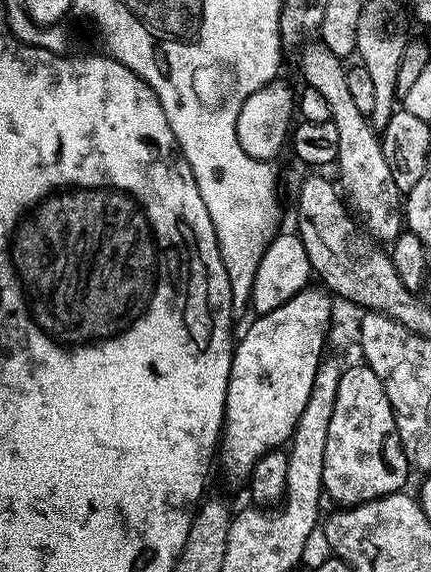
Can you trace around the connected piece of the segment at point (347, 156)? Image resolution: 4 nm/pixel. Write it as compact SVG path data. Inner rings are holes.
M320 41L306 43L299 52L300 59L304 82L311 89L323 93L331 108L331 121L335 129L339 129L339 157L335 170L341 174L339 187L348 206L356 212L359 219L361 214L360 222L374 240L396 239L403 230L403 192L395 185L395 177L391 177L391 169L387 165L385 150L381 148L378 132L372 122L363 113L359 113L350 91L347 90L346 64Z

